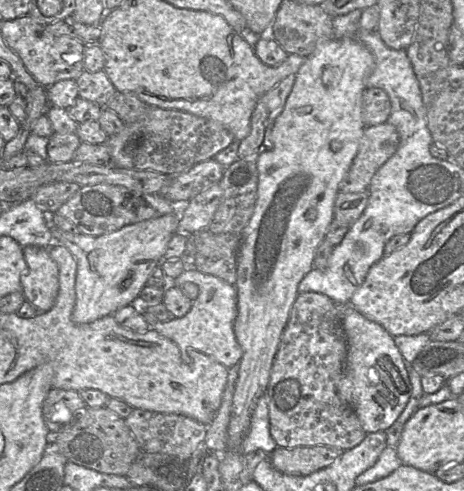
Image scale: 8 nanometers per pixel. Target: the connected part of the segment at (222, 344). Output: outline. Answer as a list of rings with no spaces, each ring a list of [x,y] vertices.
[[[196,268],[183,271],[170,284],[181,287],[186,282],[192,282],[199,287],[199,293],[189,312],[183,317],[172,317],[168,321],[159,321],[141,308],[141,313],[149,328],[167,337],[179,347],[191,347],[200,351],[227,368],[239,364],[242,348],[234,334],[234,320],[237,316],[237,290],[235,285],[219,279],[216,276],[198,271]]]

